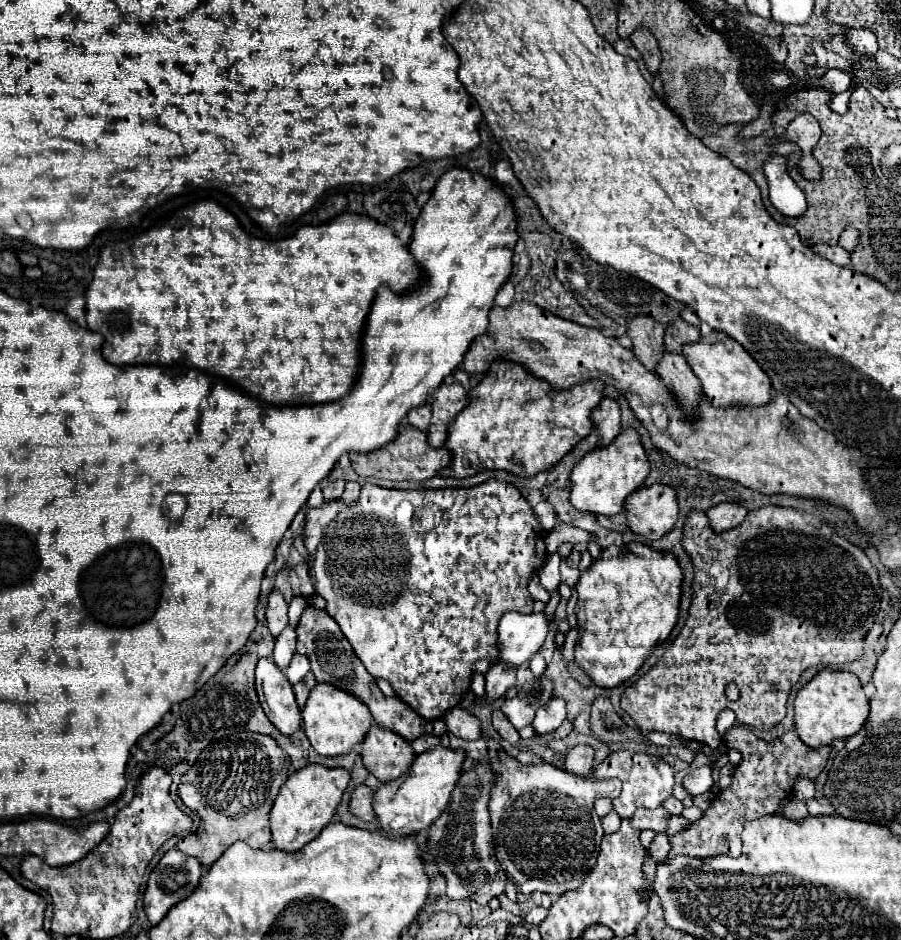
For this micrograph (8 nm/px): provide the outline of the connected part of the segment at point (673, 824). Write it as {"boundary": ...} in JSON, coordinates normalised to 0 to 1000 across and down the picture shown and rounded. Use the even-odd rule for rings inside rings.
{"boundary":[[[746,867],[743,873],[743,878],[739,884],[741,889],[746,889],[760,881],[765,880],[768,876],[759,870],[757,867]]]}

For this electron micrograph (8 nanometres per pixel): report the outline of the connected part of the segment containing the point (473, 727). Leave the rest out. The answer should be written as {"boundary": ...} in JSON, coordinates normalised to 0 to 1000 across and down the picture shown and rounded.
{"boundary":[[[503,752],[501,756],[496,756],[496,761],[492,765],[494,765],[496,778],[501,778],[514,786],[529,786],[534,780],[532,765],[512,752]]]}

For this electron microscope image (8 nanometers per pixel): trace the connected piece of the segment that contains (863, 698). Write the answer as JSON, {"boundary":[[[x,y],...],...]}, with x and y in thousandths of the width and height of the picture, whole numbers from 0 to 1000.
{"boundary":[[[909,714],[882,741],[882,778],[891,790],[900,795],[920,793],[927,786],[949,782],[964,761],[964,744],[953,727],[953,720],[940,714]]]}

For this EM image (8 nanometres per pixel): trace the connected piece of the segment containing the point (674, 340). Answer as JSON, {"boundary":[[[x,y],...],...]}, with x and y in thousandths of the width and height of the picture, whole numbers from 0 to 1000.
{"boundary":[[[751,339],[738,352],[738,371],[743,376],[758,376],[760,367],[774,365],[776,361],[778,361],[778,354],[774,348],[767,348],[762,341]]]}

